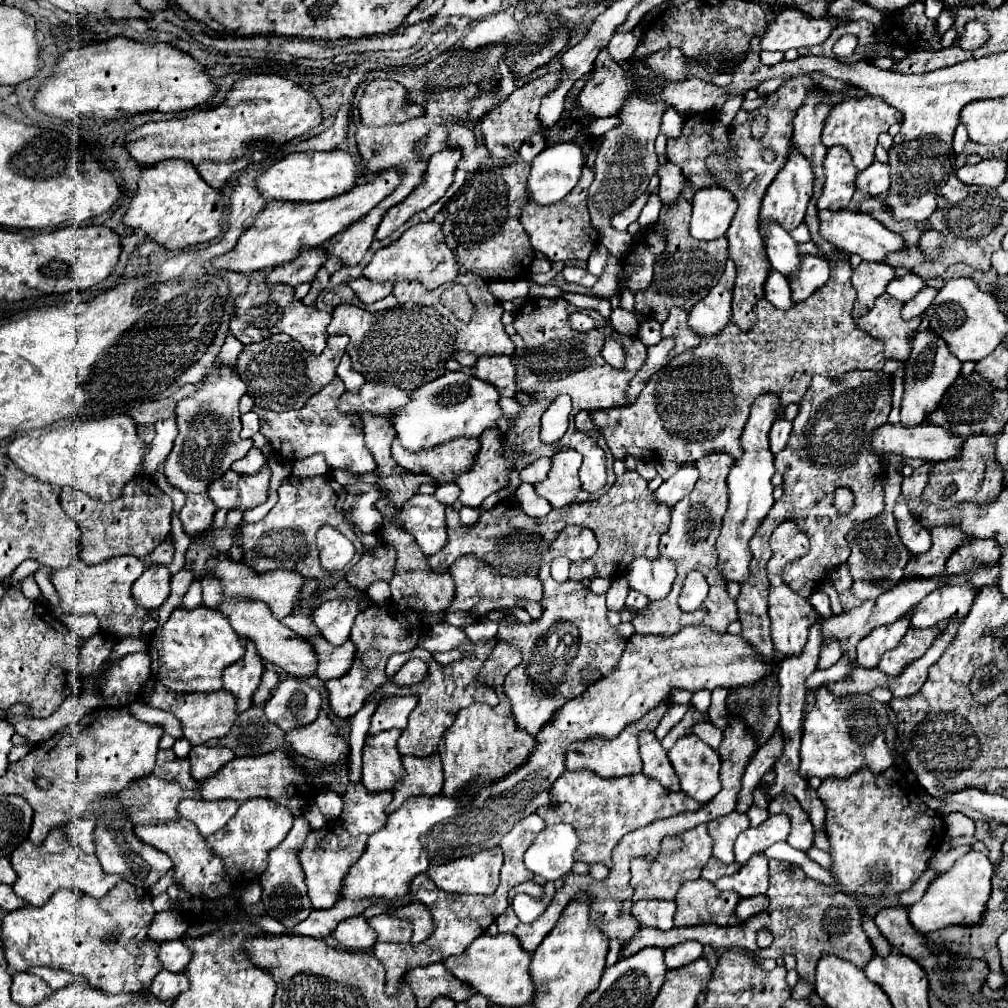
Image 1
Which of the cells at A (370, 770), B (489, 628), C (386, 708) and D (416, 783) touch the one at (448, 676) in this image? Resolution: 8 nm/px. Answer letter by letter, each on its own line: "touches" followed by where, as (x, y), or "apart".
A: touches (396, 745)
B: touches (485, 642)
C: touches (413, 709)
D: touches (417, 756)

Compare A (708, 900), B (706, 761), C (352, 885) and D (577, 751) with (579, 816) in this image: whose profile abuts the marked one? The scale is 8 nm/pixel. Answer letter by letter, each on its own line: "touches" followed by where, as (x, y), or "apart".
A: apart
B: touches (691, 797)
C: touches (549, 790)
D: touches (602, 776)

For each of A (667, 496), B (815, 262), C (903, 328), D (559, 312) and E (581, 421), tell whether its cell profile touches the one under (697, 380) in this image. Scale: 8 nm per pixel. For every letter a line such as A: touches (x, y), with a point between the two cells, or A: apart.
A: touches (686, 463)
B: touches (824, 283)
C: touches (877, 339)
D: touches (606, 406)
E: touches (594, 423)

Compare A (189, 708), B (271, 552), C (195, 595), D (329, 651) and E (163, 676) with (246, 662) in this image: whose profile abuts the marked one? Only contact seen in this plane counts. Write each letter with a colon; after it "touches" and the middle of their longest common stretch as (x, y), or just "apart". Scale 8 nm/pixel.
A: touches (235, 697)
B: apart
C: apart
D: apart
E: touches (231, 664)

